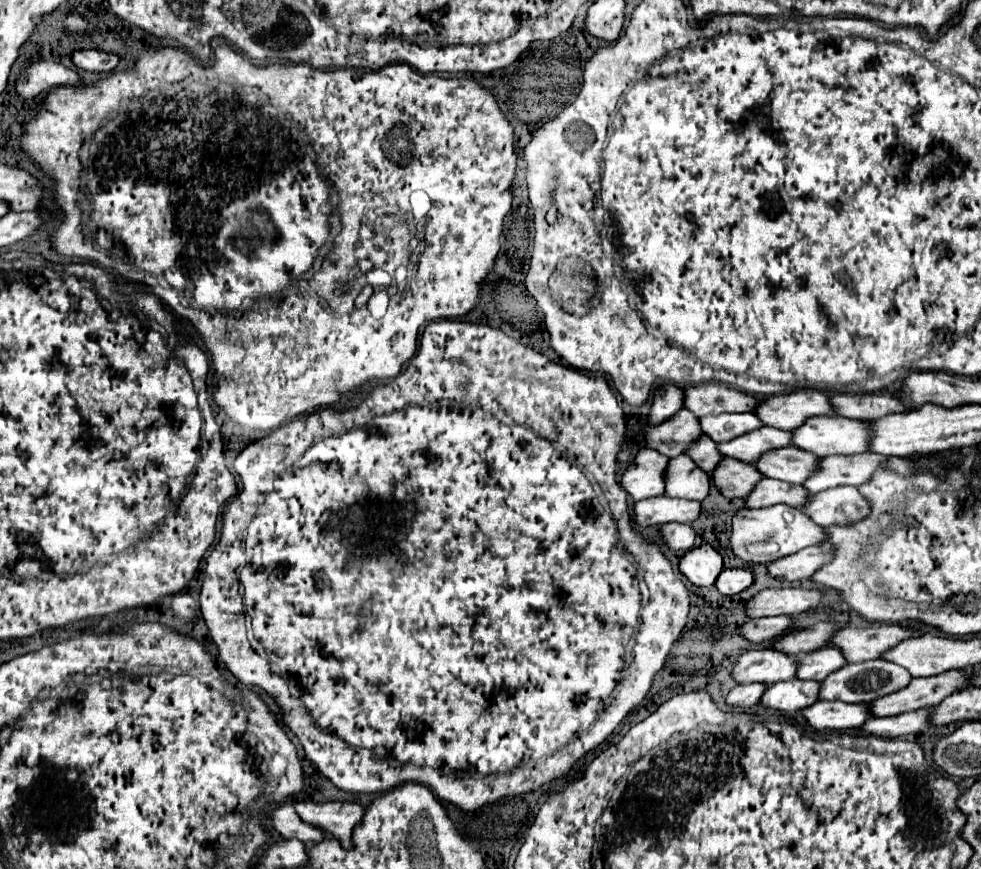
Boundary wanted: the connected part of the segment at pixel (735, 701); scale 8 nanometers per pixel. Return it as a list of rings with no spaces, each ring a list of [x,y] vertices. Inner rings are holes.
[[[762,683],[738,685],[728,693],[726,703],[728,705],[738,705],[738,707],[752,707],[752,705],[760,703],[766,689],[768,689],[768,685],[762,685]]]

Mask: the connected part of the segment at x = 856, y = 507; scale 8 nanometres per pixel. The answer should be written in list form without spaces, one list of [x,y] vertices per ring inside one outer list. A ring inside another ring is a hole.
[[[836,487],[812,495],[812,501],[804,507],[818,525],[840,525],[850,527],[866,519],[872,511],[872,505],[864,499],[858,487]]]

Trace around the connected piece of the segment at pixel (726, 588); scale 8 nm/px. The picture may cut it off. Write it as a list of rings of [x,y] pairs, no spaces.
[[[724,569],[716,579],[716,589],[722,595],[736,595],[748,589],[754,581],[754,573],[750,569]]]

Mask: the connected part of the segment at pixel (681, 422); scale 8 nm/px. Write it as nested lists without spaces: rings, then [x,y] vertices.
[[[682,409],[680,413],[676,413],[668,421],[664,421],[664,425],[646,429],[648,447],[652,447],[668,457],[682,455],[702,435],[704,433],[702,433],[698,417],[688,409]]]

